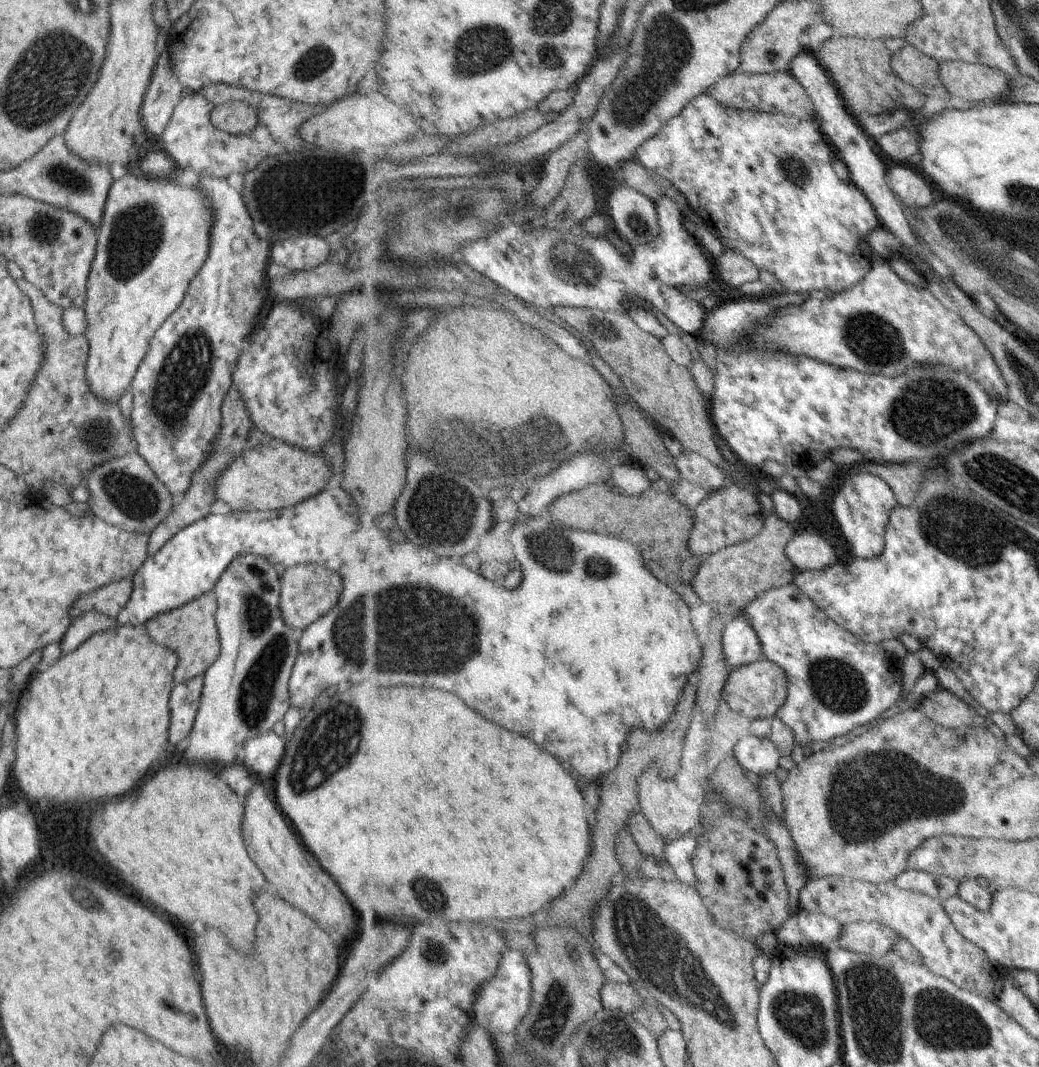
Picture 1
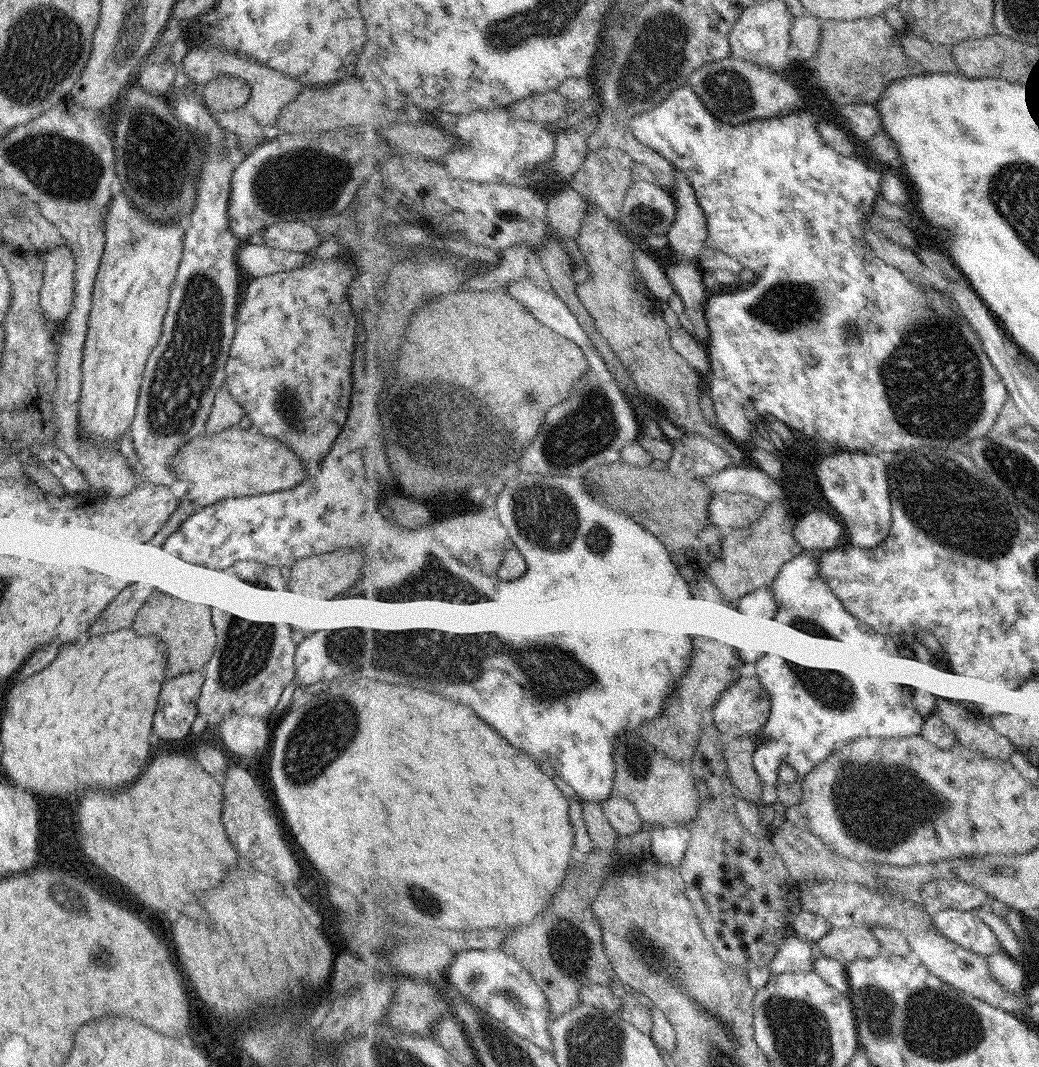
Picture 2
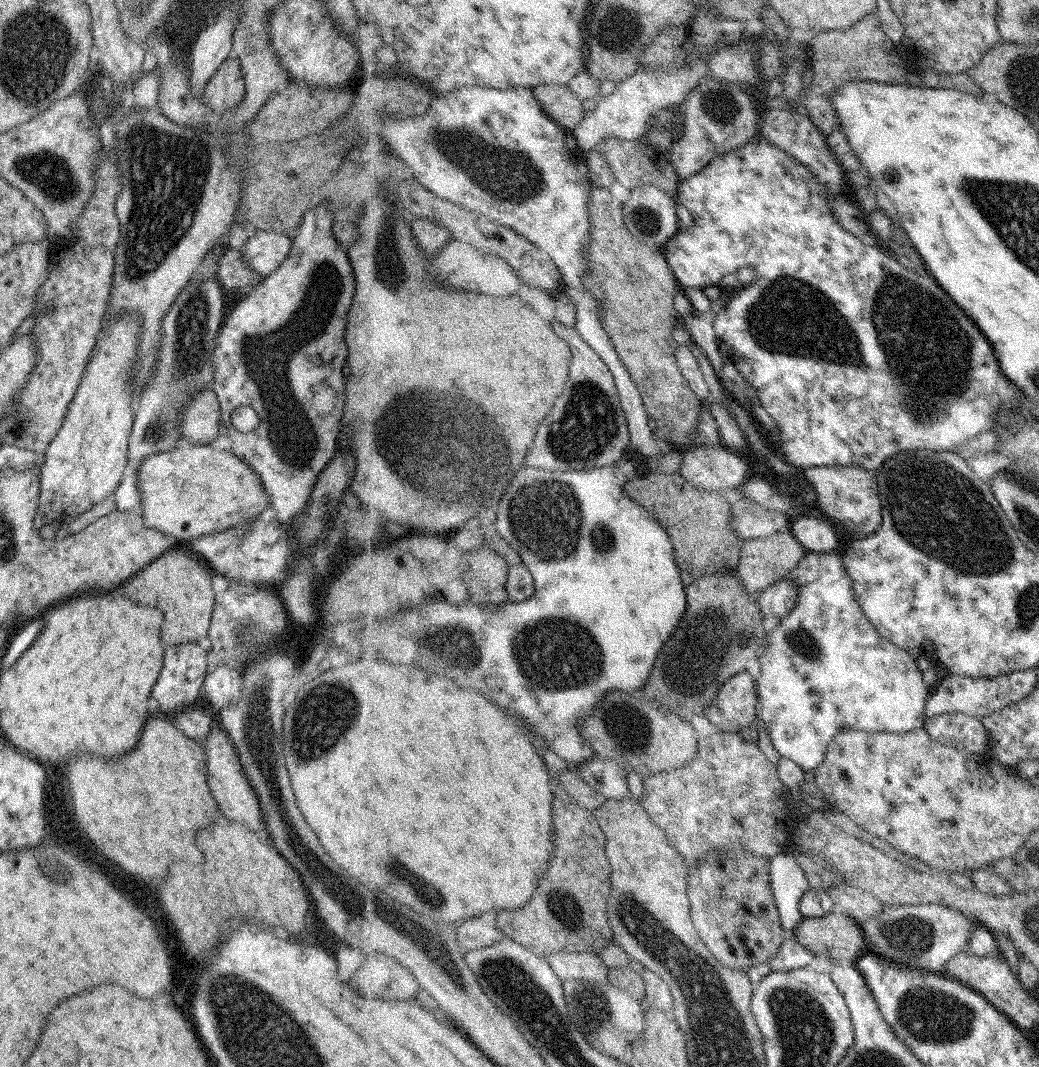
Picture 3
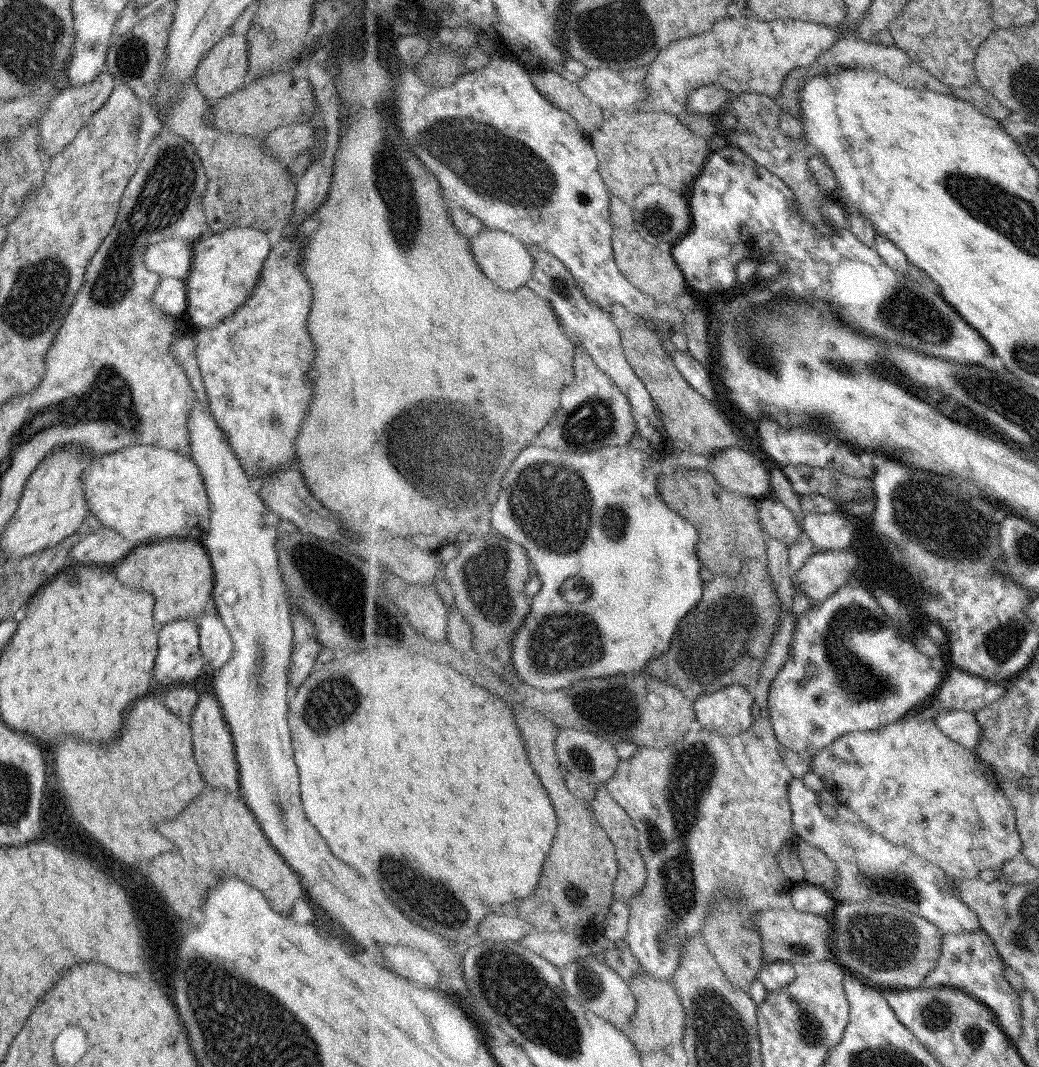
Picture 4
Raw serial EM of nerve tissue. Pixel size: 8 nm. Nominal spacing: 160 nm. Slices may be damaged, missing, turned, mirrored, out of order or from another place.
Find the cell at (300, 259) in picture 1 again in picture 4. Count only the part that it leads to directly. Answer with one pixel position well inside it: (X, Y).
(226, 266)

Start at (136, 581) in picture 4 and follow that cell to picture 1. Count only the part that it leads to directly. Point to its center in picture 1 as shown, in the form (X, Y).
(191, 631)

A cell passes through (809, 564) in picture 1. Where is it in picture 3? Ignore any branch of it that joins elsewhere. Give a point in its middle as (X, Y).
(817, 535)

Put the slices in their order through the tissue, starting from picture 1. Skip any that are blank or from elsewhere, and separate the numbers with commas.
1, 2, 3, 4

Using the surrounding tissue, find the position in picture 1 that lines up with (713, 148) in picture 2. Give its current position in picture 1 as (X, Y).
(712, 157)

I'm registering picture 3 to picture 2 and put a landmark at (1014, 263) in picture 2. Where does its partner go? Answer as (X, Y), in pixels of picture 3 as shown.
(1012, 278)

